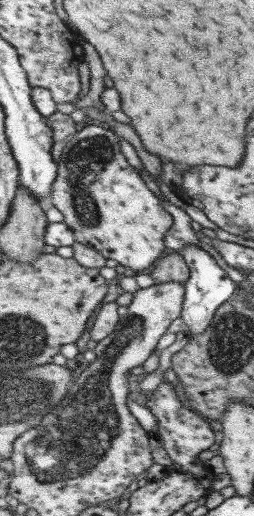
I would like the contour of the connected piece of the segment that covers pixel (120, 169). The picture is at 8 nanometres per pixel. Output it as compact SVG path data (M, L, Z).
M89 124L69 142L59 165L60 173L53 187L52 199L65 216L65 221L75 230L77 241L98 249L109 259L115 259L139 273L147 273L147 269L155 267L155 263L159 263L159 259L167 253L166 237L175 225L175 218L166 209L163 200L149 189L141 172L125 157L121 136L112 128Z

